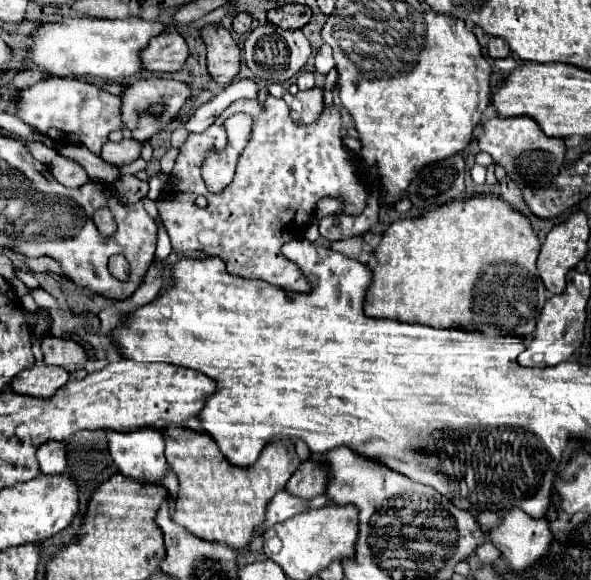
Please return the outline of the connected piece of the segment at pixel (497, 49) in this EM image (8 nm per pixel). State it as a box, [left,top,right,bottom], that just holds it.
[488,38,510,58]

